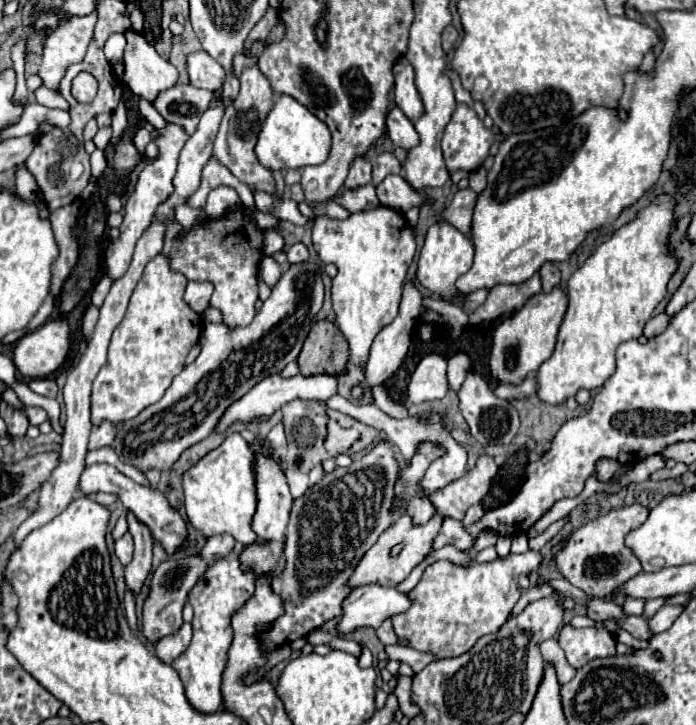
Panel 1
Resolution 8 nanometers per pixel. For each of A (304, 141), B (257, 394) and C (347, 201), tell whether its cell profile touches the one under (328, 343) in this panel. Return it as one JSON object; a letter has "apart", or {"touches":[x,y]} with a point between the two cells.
{"A":"apart","B":{"touches":[318,373]},"C":"apart"}

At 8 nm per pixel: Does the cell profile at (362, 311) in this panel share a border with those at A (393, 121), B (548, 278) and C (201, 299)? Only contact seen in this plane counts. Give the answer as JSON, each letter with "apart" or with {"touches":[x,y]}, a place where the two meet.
{"A":"apart","B":"apart","C":"apart"}

